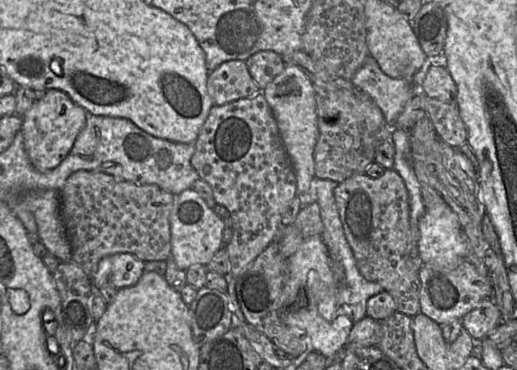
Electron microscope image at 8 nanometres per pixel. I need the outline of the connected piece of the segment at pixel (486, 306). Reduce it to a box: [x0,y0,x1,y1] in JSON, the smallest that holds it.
[461,298,501,341]

